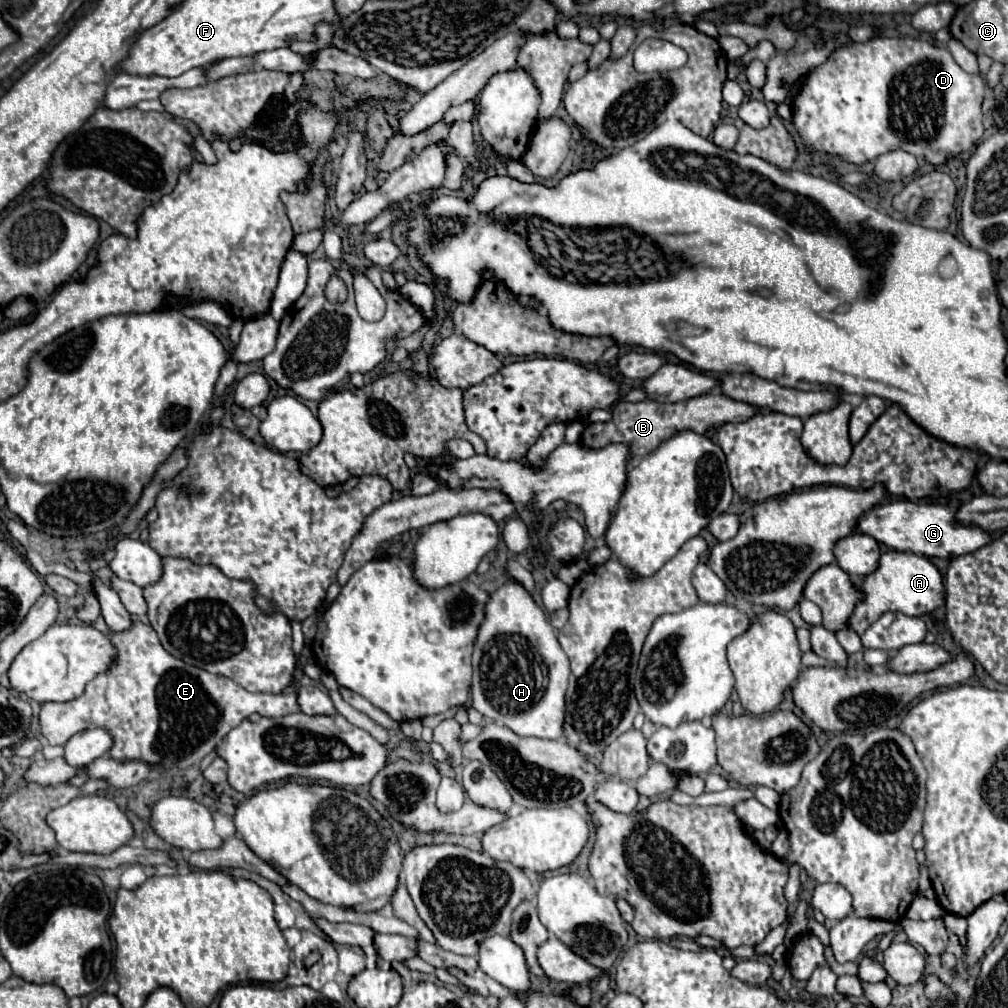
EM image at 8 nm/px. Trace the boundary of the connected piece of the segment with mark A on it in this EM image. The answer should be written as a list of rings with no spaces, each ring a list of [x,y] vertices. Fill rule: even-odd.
[[[886,551],[880,557],[880,567],[872,575],[868,575],[858,587],[864,593],[864,601],[858,603],[854,615],[850,617],[850,623],[848,623],[858,635],[862,635],[874,621],[878,621],[878,617],[882,613],[888,613],[888,611],[900,611],[904,615],[920,617],[920,615],[934,613],[936,609],[944,607],[942,573],[924,555]]]

